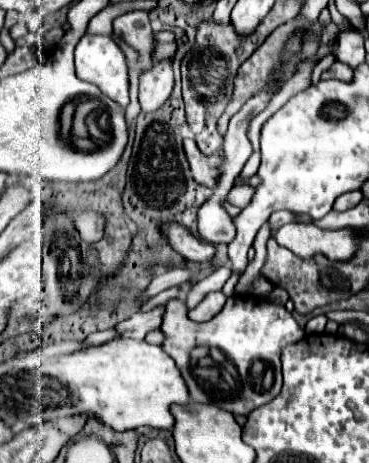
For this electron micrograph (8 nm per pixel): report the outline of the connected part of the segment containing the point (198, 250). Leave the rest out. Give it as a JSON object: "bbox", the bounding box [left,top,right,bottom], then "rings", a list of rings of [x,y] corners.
{"bbox":[159,224,215,262],"rings":[[[159,224],[161,228],[161,234],[167,238],[167,242],[171,244],[171,248],[175,248],[175,252],[179,252],[185,260],[189,262],[209,262],[215,254],[215,248],[201,240],[201,238],[195,238],[185,226],[181,224],[169,224],[169,226],[163,226]]]}

